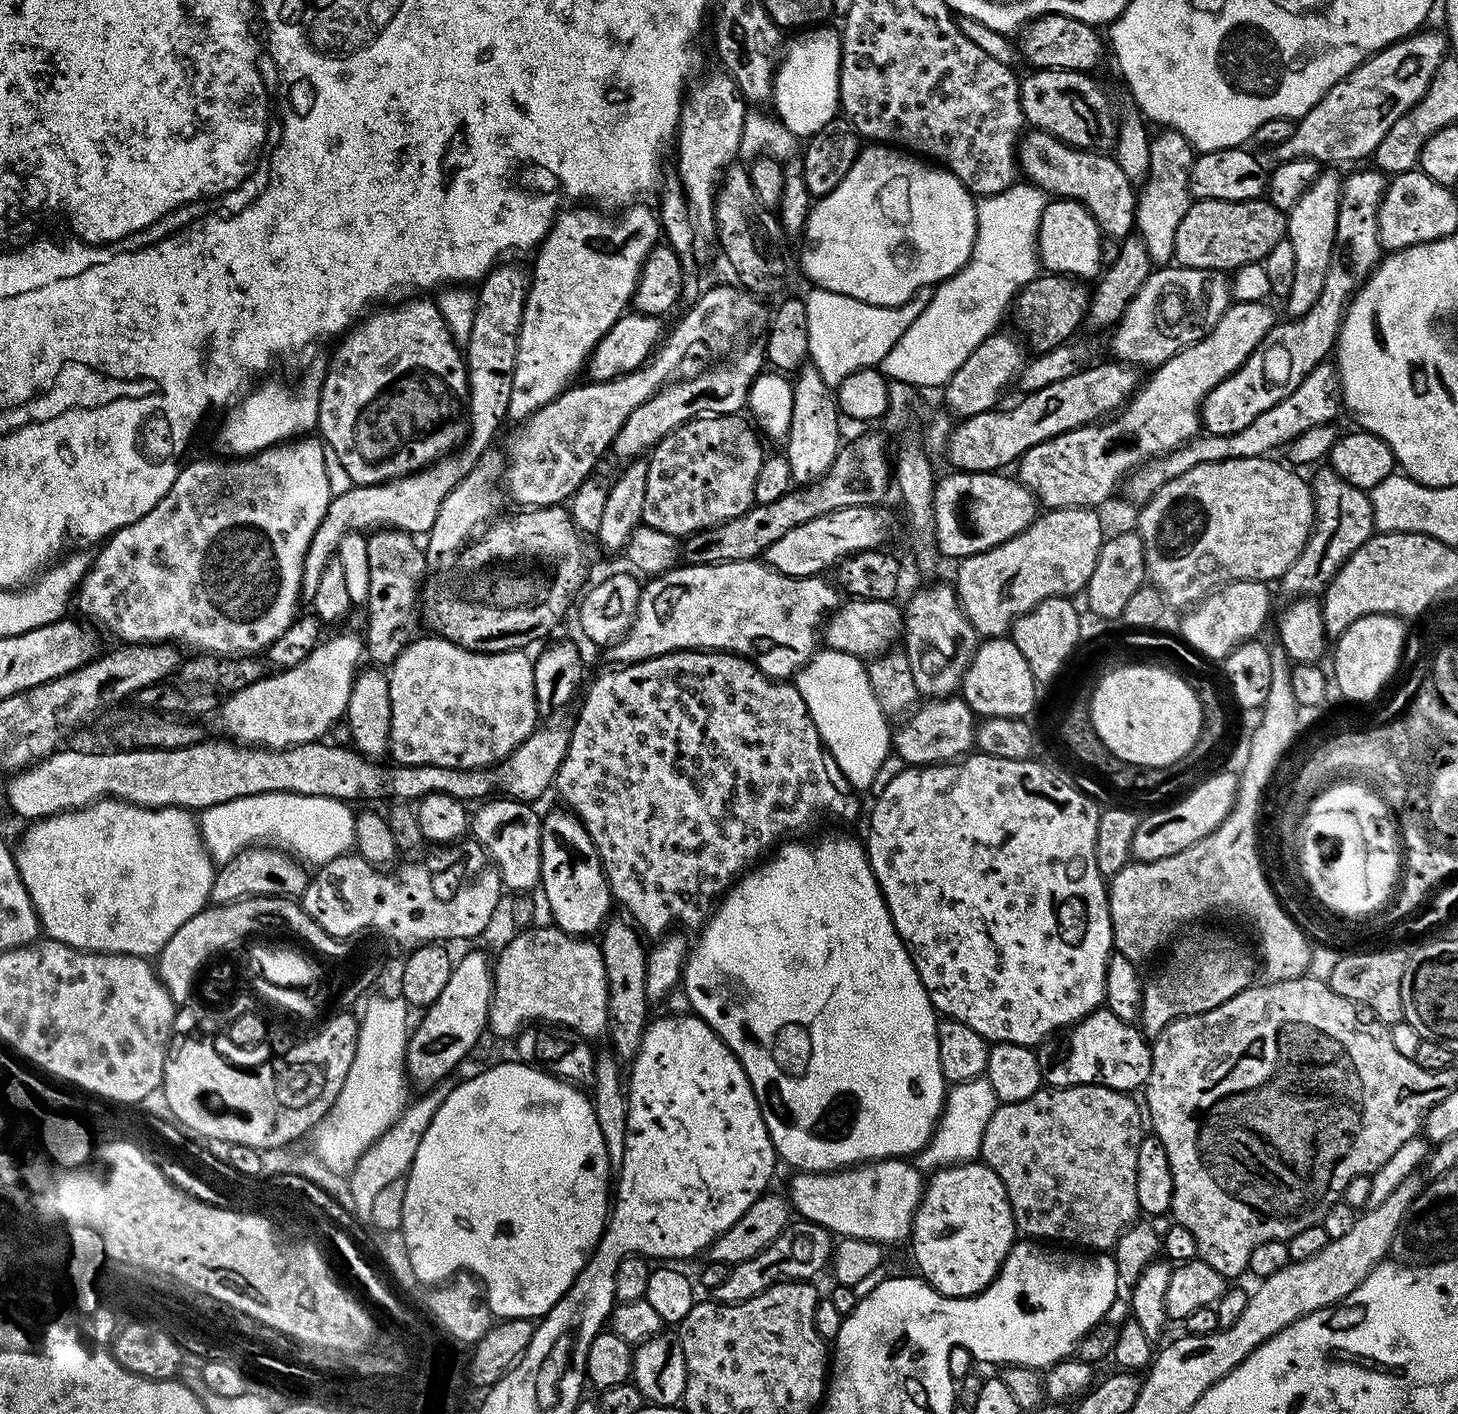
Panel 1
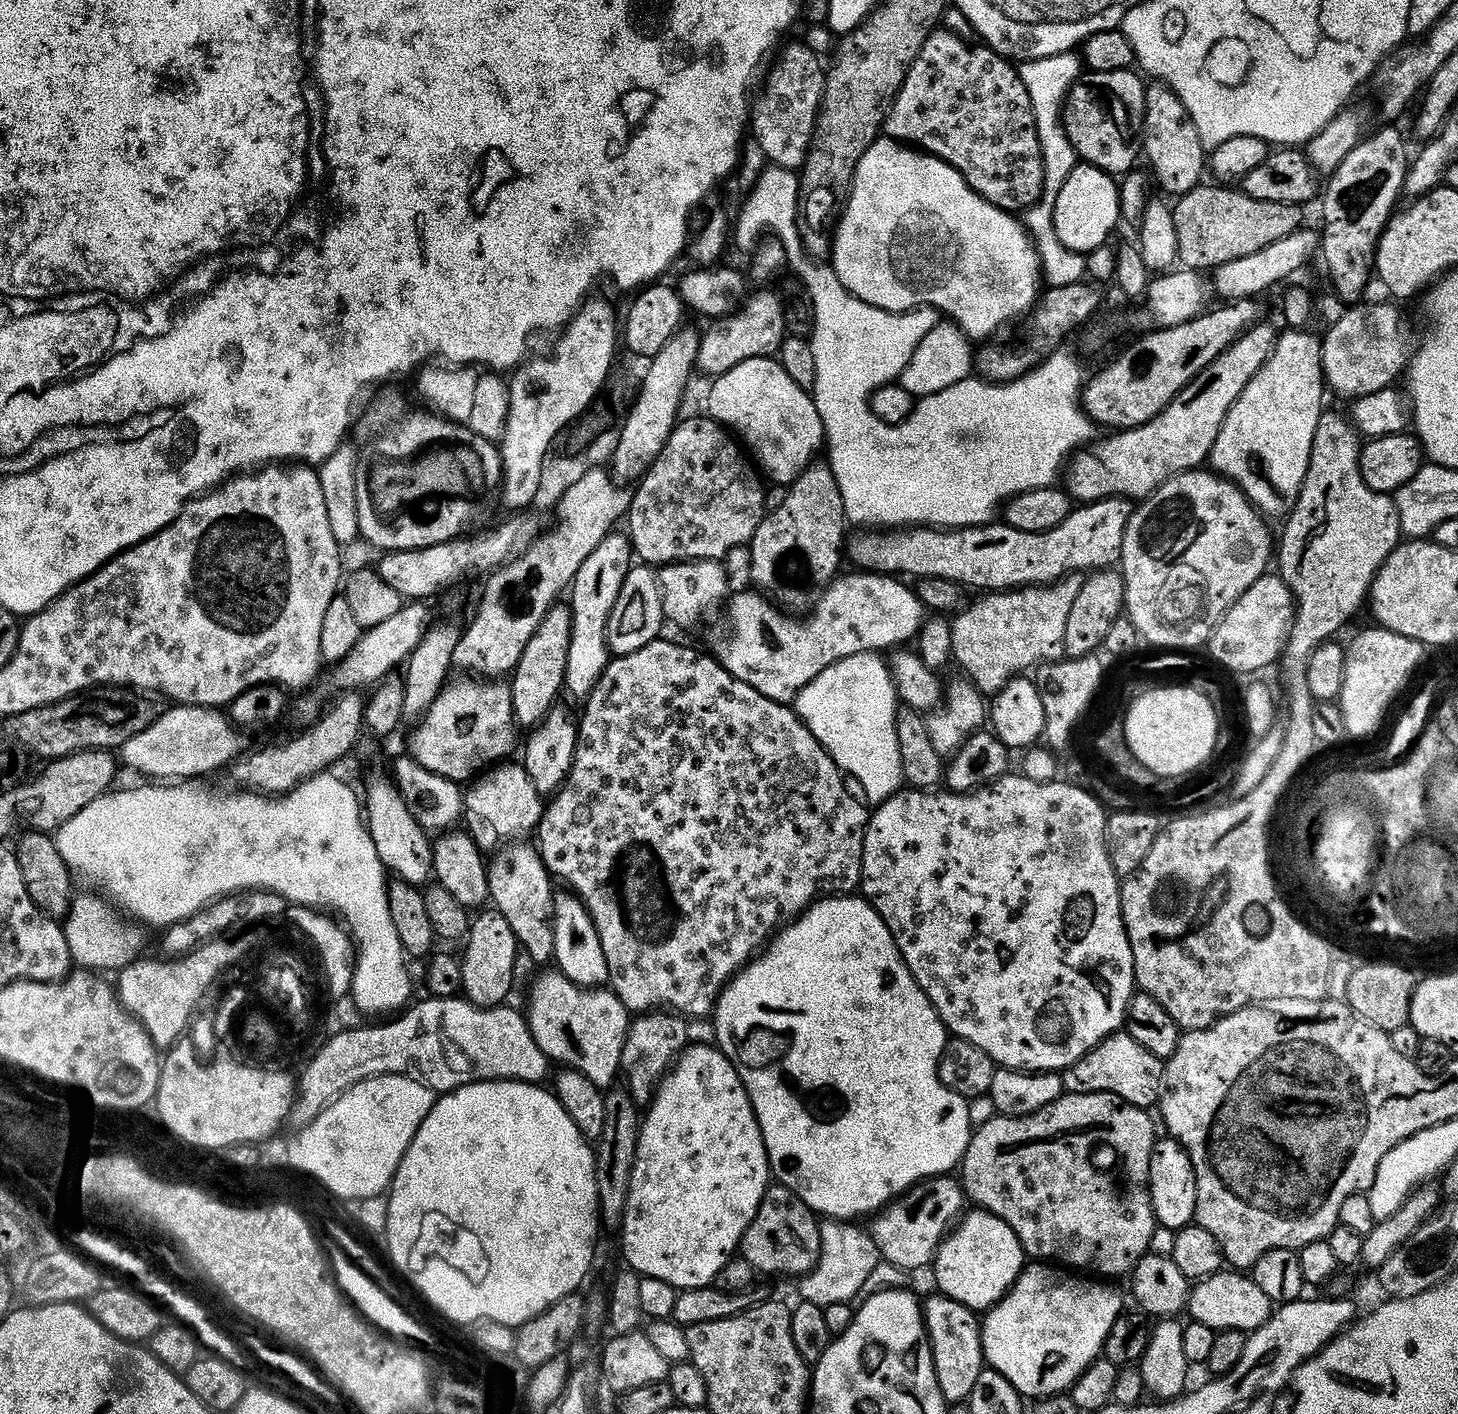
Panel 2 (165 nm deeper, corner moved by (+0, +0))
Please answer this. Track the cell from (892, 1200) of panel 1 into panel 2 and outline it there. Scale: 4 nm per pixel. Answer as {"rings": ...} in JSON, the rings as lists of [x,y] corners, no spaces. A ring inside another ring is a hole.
{"rings":[[[955,1175],[929,1176],[871,1217],[870,1235],[881,1257],[898,1268],[913,1270],[933,1263],[936,1248],[966,1208],[964,1185]]]}

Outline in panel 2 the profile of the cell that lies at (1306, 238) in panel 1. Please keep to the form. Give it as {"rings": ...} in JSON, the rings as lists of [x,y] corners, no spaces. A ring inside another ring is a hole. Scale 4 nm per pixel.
{"rings":[[[1286,327],[1277,335],[1276,344],[1268,361],[1246,382],[1242,394],[1230,406],[1218,438],[1208,452],[1207,463],[1211,471],[1225,480],[1232,481],[1243,492],[1245,498],[1265,518],[1283,517],[1291,509],[1302,486],[1310,462],[1310,446],[1314,442],[1314,430],[1324,404],[1324,363],[1320,360],[1322,340],[1308,328]]]}

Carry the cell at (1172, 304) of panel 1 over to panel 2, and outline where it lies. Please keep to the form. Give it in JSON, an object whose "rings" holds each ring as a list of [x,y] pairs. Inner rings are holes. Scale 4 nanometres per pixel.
{"rings":[[[1309,226],[1295,228],[1286,238],[1278,238],[1278,242],[1270,242],[1270,246],[1262,246],[1262,250],[1254,250],[1254,254],[1246,254],[1246,258],[1238,258],[1234,262],[1226,262],[1218,266],[1210,276],[1210,284],[1216,287],[1216,292],[1221,296],[1220,300],[1224,302],[1235,302],[1238,300],[1247,300],[1249,298],[1259,297],[1259,292],[1264,292],[1267,288],[1275,286],[1279,280],[1284,280],[1287,276],[1292,276],[1312,255],[1318,252],[1318,232]]]}

